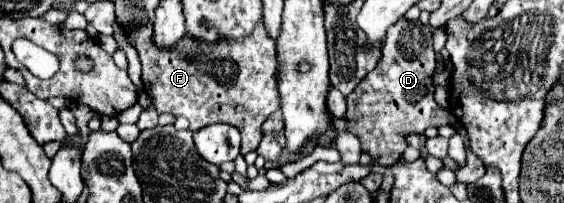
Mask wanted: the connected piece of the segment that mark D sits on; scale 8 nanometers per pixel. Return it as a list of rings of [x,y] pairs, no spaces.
[[[400,19],[386,33],[376,69],[348,97],[348,131],[362,141],[362,151],[380,165],[390,165],[402,155],[406,133],[424,133],[428,127],[452,123],[452,113],[434,101],[434,67],[432,29],[420,21]]]

